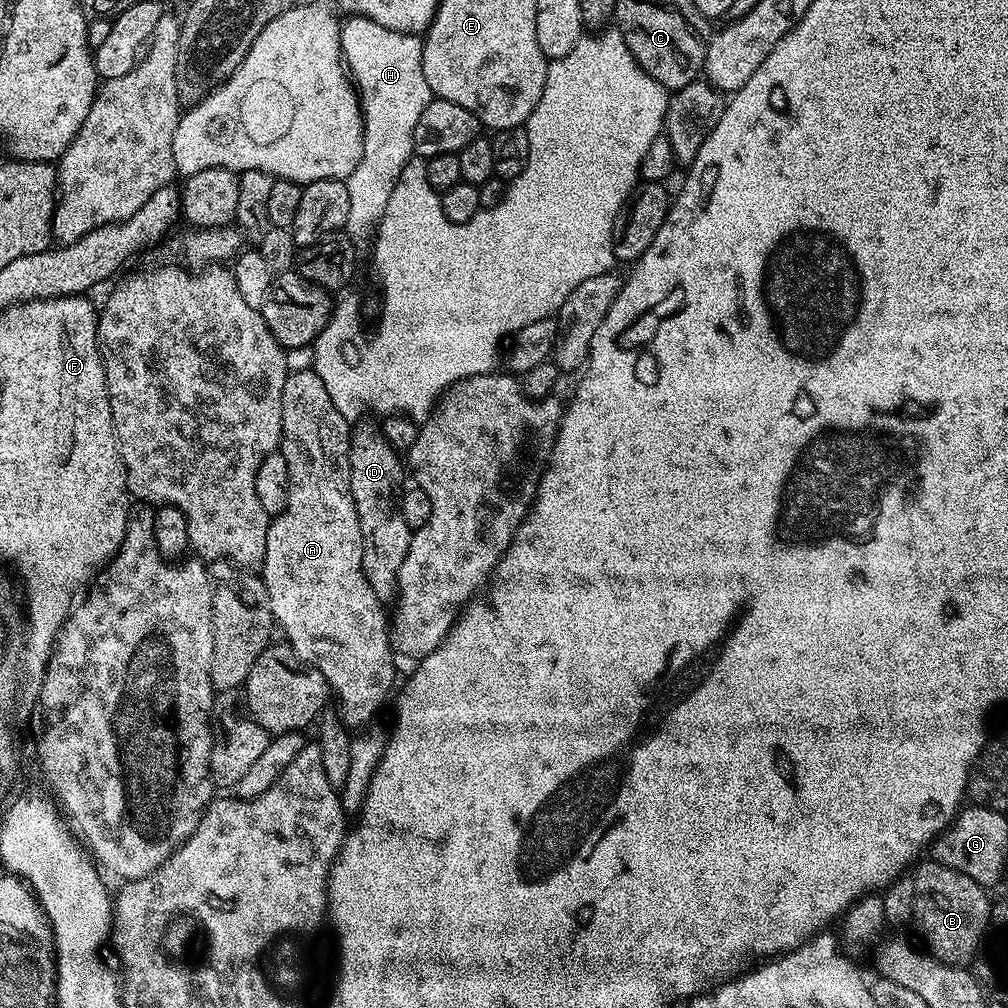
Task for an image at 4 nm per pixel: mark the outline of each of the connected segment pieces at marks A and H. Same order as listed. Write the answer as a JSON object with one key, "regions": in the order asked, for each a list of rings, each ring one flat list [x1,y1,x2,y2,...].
{"regions":[[[314,371,289,372,286,378,286,386,282,386,282,434,278,451,286,458,288,467,288,506,277,516,271,517,268,533,266,534,266,554,262,561,264,568,264,584,262,580,262,592,266,597,268,609,272,611,272,619,285,632,288,647,293,648,307,664,313,664,324,679,328,681,328,687,340,699,339,711,342,720,349,729,360,728,372,720,372,715,384,704,388,691,392,688,392,656,394,649,390,643,390,620,384,617,385,605,374,594,366,574,362,570,362,530,358,522,358,514,354,506,354,498,350,490,350,462,348,461,348,445,350,443,350,421,346,419,330,402,330,394,326,394,326,386,322,386,322,378]],[[349,15,347,20,342,28,342,36,345,41,356,40,356,56,347,57,346,68,358,89,360,115,364,118,364,149,358,166,354,166,354,174,350,174,346,181,350,194,350,210,344,228,353,244,360,246,363,245,363,240,373,239,374,229,386,210,386,202,390,202,390,193,394,191,394,186,402,174,402,166,406,166,406,162,413,159,414,126,422,115,422,110,426,110,434,97,426,82,426,74,422,74,424,42,419,35,395,32,393,28,382,26,368,16]]]}

